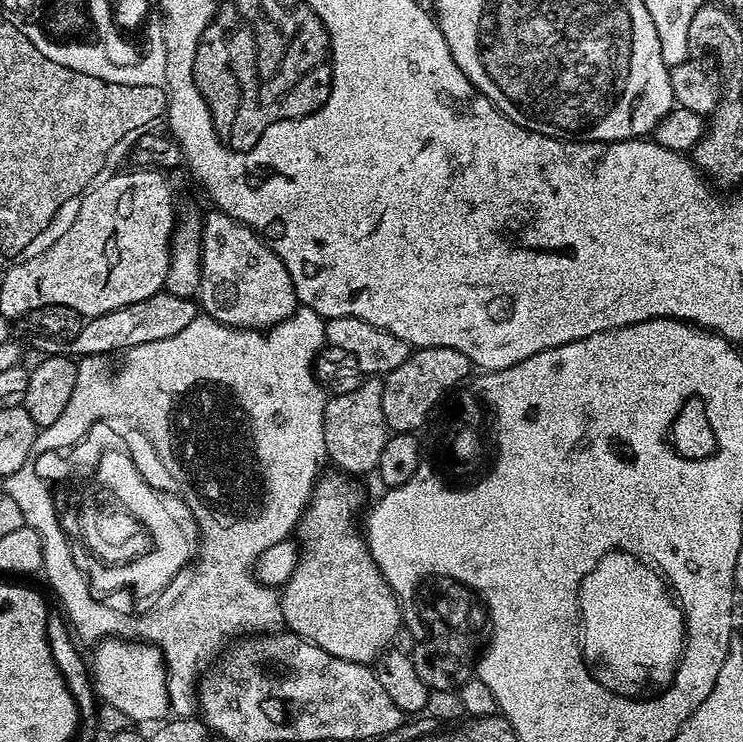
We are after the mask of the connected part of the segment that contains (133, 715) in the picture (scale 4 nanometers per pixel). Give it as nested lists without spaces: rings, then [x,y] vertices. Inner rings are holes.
[[[105,638],[95,645],[94,651],[96,653],[90,657],[91,680],[95,695],[103,703],[105,700],[114,711],[140,724],[148,724],[151,720],[160,722],[169,715],[168,665],[156,645],[136,638],[129,644],[124,638]]]

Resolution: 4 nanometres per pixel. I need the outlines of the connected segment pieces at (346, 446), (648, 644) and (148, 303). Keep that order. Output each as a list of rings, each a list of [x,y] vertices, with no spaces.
[[[364,378],[356,390],[348,394],[336,394],[324,406],[324,437],[328,460],[341,473],[357,478],[363,472],[376,472],[378,458],[386,446],[390,429],[386,414],[382,414],[383,379]]]
[[[608,552],[595,564],[594,570],[590,570],[590,572],[586,574],[579,586],[579,608],[581,620],[581,648],[584,649],[586,660],[594,664],[595,662],[601,661],[622,683],[632,686],[646,682],[664,686],[675,676],[675,671],[682,658],[683,649],[685,647],[685,643],[680,640],[680,616],[678,616],[676,609],[672,608],[672,604],[669,604],[668,600],[665,600],[660,582],[652,576],[651,572],[645,572],[644,568],[640,568],[640,565],[636,564],[636,562],[629,560],[627,554]]]
[[[161,290],[150,298],[142,298],[142,302],[130,302],[130,306],[122,306],[118,310],[96,316],[93,324],[89,324],[88,328],[73,335],[65,343],[62,352],[69,358],[105,358],[111,352],[123,354],[134,346],[143,346],[145,342],[162,342],[162,338],[174,338],[174,334],[182,334],[182,330],[186,330],[186,326],[194,322],[197,314],[198,304],[195,299]]]

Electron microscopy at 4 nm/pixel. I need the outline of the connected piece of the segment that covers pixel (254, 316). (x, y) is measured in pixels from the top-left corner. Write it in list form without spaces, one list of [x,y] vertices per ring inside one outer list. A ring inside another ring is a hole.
[[[219,210],[203,217],[198,304],[220,324],[261,330],[281,324],[298,307],[294,282],[278,254],[253,228]]]

